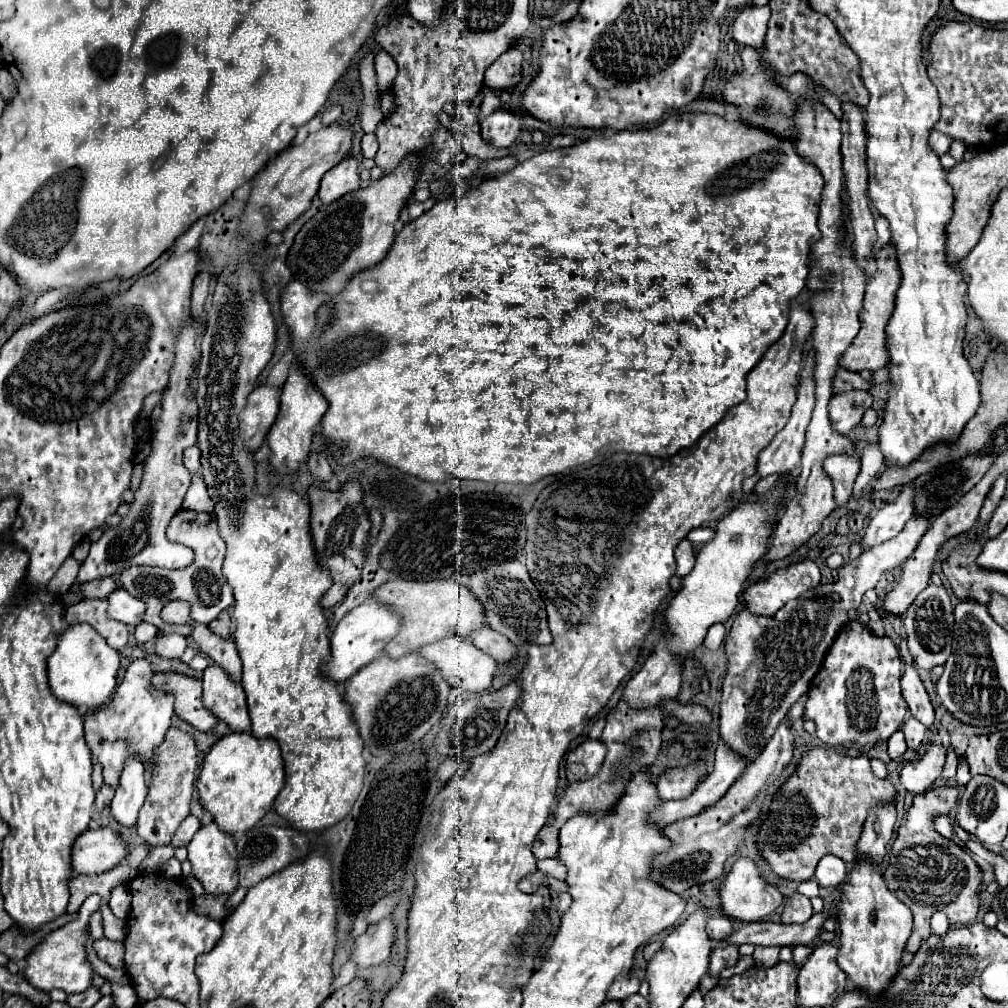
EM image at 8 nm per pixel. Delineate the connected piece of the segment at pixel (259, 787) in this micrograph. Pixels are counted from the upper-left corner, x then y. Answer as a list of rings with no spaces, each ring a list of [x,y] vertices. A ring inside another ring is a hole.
[[[231,733],[221,737],[205,755],[197,781],[199,803],[225,833],[245,833],[271,809],[273,799],[283,787],[283,779],[283,759],[273,739],[255,739],[251,733]]]

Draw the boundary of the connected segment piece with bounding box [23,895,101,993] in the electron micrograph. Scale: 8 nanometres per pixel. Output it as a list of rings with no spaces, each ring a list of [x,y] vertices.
[[[89,895],[75,921],[69,921],[67,925],[51,931],[29,955],[27,955],[27,967],[23,969],[23,977],[39,991],[49,993],[51,989],[61,989],[65,993],[83,993],[87,987],[91,987],[91,977],[93,977],[93,969],[91,963],[87,961],[85,955],[85,939],[89,935],[87,925],[89,925],[89,917],[99,911],[99,895]]]

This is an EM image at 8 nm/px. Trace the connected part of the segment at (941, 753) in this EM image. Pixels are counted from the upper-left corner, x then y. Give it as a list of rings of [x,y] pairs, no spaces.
[[[931,743],[919,761],[903,765],[901,783],[905,785],[907,791],[913,791],[915,795],[929,791],[929,787],[933,787],[935,779],[941,775],[945,759],[947,747],[941,743]]]

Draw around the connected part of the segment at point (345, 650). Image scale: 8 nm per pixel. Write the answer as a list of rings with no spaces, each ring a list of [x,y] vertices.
[[[365,599],[359,607],[355,607],[353,611],[349,611],[339,625],[335,627],[335,631],[331,633],[331,661],[323,663],[321,673],[323,677],[331,677],[333,683],[343,683],[347,681],[351,675],[355,675],[361,667],[365,667],[367,663],[371,663],[373,659],[377,659],[385,645],[399,633],[399,615],[395,615],[389,607],[383,607],[383,603],[375,603],[375,599]]]

